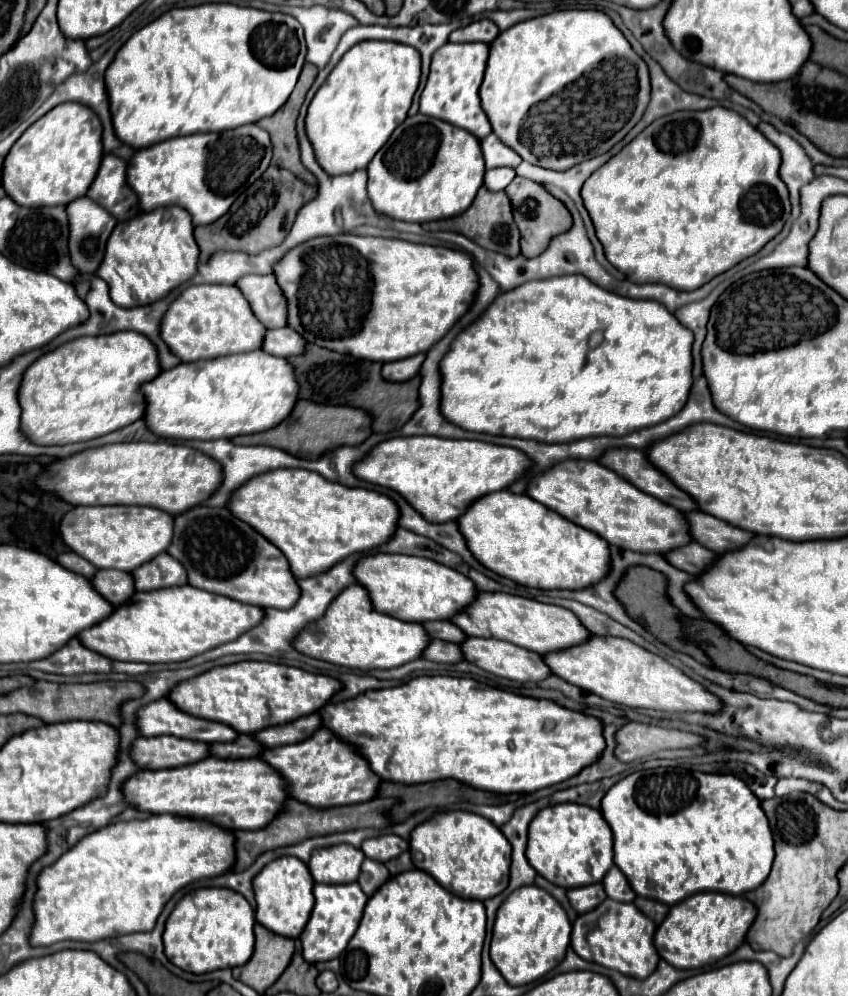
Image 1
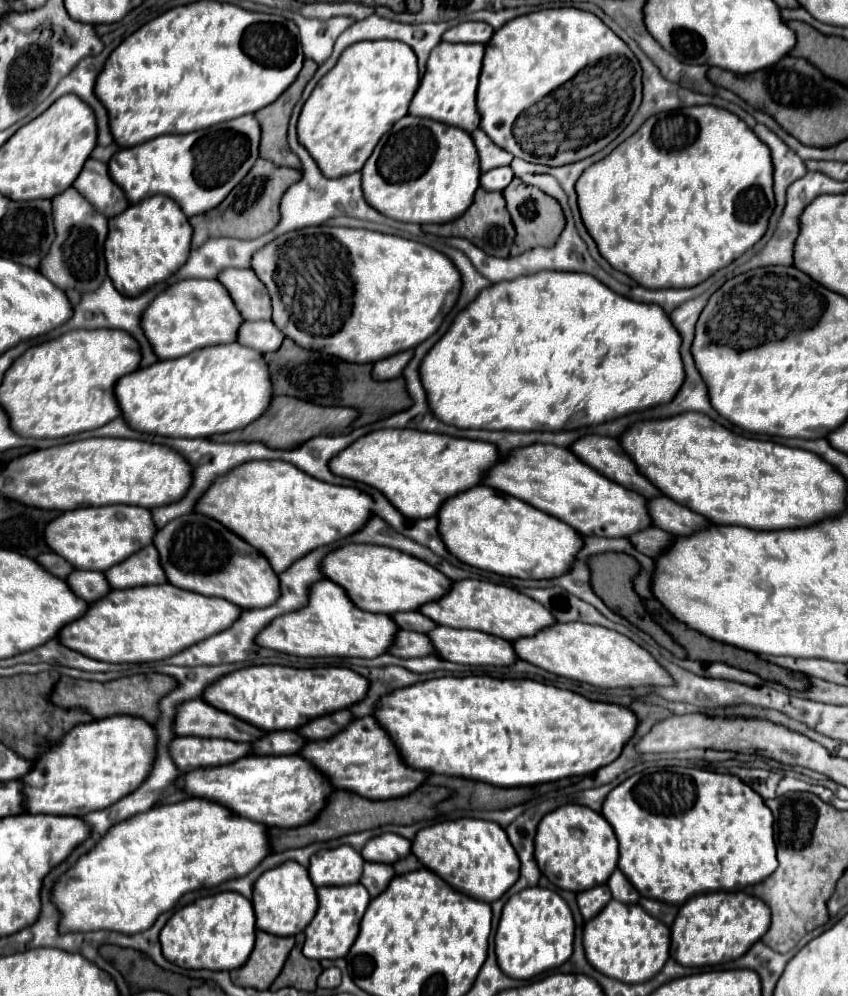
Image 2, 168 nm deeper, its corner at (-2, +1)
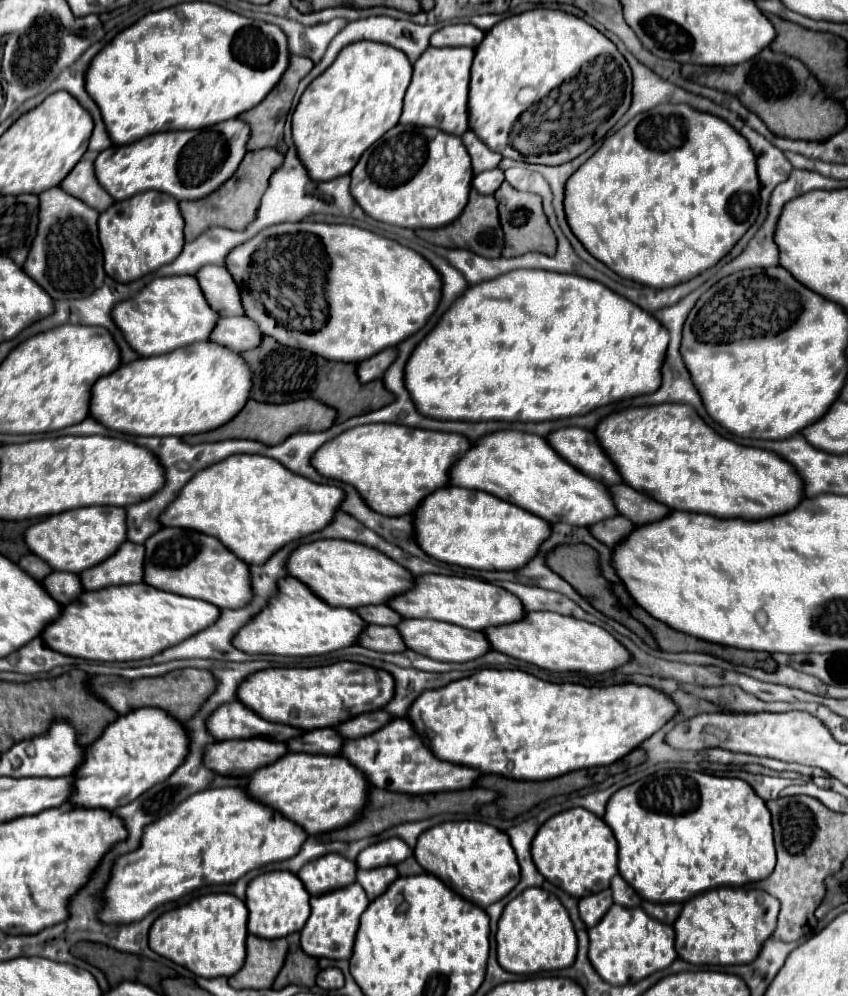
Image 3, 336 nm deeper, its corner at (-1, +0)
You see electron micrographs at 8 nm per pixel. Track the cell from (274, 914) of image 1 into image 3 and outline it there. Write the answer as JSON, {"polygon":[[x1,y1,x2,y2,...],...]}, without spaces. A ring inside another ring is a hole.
{"polygon":[[272,870,256,876,246,890,248,906,248,932,262,938,284,938,292,932,300,932,310,916,310,894,306,892,302,880,288,870]]}

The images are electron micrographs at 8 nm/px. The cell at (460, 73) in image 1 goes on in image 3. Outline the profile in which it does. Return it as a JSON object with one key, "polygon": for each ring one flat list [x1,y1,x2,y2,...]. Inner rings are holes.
{"polygon":[[430,46,414,64,414,76,404,96,404,112,400,122,414,126,434,126,448,134,462,136,468,130,468,84,472,48,434,48]]}

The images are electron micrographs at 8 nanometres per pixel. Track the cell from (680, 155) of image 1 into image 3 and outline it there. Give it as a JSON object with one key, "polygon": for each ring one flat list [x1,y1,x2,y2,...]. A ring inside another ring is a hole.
{"polygon":[[662,104,650,112,638,114,624,128,620,128,616,134,604,140,600,150,576,170,570,182,566,182,564,208,566,208,566,216,572,232,594,258,604,262,610,270,614,270,622,278,630,278,634,282,640,282,652,288,670,288,670,286,688,282,698,274,702,274,704,270,718,264,736,246,736,242,744,236,744,232,756,222,758,208,760,208,760,180,758,180,756,154,748,146,746,138,738,130,734,130,726,120,712,116,708,112,694,110,688,104]]}

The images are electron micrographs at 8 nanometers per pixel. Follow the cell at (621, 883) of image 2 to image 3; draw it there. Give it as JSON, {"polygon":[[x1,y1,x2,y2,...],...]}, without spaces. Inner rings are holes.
{"polygon":[[614,876,612,878,612,884,610,884,610,890,612,890,612,894,614,894,614,902,616,904,620,904,620,906,624,906,624,908,636,908,636,906,640,906,640,896,634,892,634,888,630,888,624,880,622,880,622,876]]}

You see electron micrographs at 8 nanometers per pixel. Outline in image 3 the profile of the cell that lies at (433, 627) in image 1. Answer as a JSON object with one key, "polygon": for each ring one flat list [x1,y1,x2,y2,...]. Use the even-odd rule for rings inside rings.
{"polygon":[[362,606,362,610,358,610,358,614,362,614,362,618,366,622,380,624,380,626,398,626,404,620,390,606]]}

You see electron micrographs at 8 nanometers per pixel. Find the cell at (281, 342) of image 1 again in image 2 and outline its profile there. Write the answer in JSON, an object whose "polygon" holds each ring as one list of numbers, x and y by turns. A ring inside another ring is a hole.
{"polygon":[[243,321,237,333,237,343,251,347,259,353,277,351,283,339,285,335,273,325,273,321]]}

